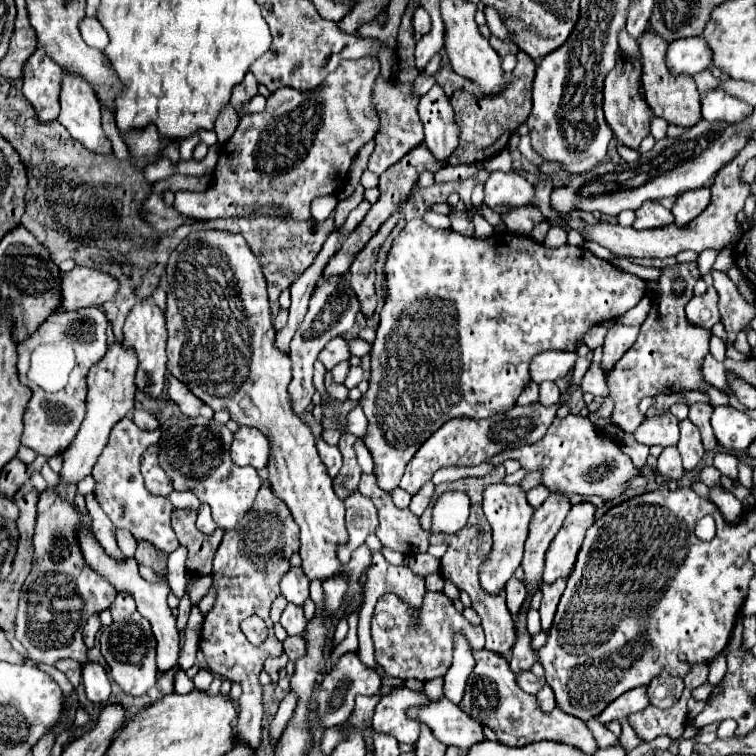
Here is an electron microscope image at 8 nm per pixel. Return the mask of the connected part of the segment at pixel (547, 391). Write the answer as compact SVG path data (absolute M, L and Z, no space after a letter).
M541 382L539 384L541 392L539 392L539 402L543 406L557 406L559 398L561 398L561 390L555 382Z

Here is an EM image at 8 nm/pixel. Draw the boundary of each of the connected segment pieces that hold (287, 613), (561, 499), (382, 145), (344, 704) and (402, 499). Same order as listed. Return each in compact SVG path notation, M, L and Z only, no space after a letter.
M287 604L287 608L283 610L283 616L281 616L281 626L287 630L289 636L293 634L303 634L305 630L305 614L303 614L303 608L297 606L297 604Z
M551 494L533 514L531 526L529 526L529 538L525 542L525 556L521 562L521 568L525 570L525 586L527 590L537 590L541 584L541 572L545 562L545 552L561 528L565 516L571 510L569 496L563 494Z
M379 78L373 92L375 92L375 104L381 118L381 126L375 136L375 150L369 158L369 170L375 174L381 174L389 166L399 162L411 148L415 148L417 144L423 144L423 124L417 114L417 98L411 98L409 84L399 86L393 80L385 82L383 78Z
M345 652L337 664L331 668L331 672L325 676L319 696L317 696L317 716L319 716L319 726L337 726L341 722L345 722L349 718L349 714L355 708L355 696L357 694L377 694L377 690L381 688L381 678L379 674L365 666L359 658L357 652Z
M401 488L391 490L391 496L393 496L393 502L395 502L397 508L407 508L409 502L411 502L411 494L405 492L405 490L401 490Z

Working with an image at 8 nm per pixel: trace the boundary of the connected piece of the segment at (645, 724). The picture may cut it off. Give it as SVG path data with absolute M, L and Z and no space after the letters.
M683 690L679 702L667 710L659 710L647 706L645 710L629 716L631 728L643 742L651 742L657 736L679 738L687 724L687 700L691 698L691 690Z

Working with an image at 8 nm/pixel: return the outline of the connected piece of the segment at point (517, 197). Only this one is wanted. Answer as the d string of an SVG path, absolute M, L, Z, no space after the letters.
M495 170L489 174L485 182L485 202L491 208L525 206L531 202L531 196L533 196L533 184L529 184L515 170L511 172Z

